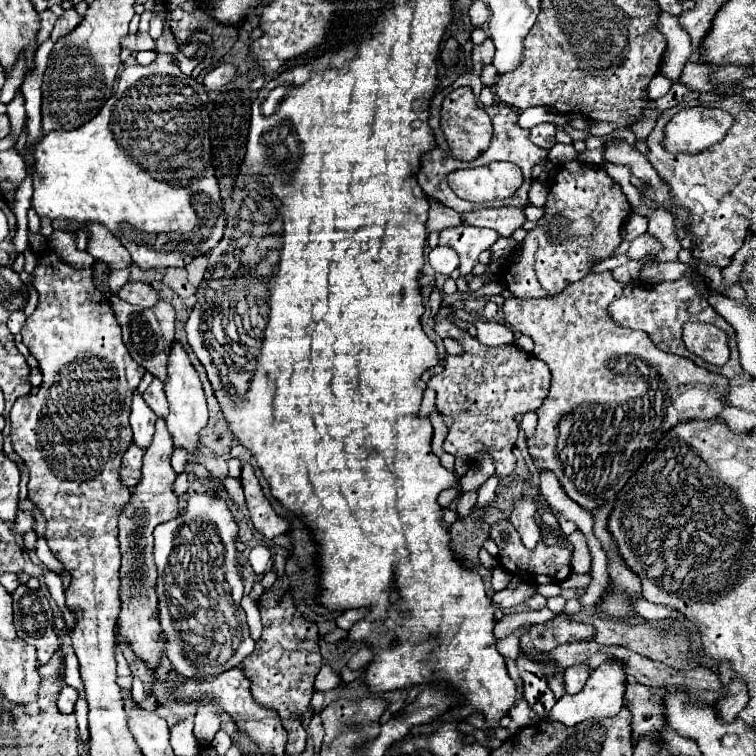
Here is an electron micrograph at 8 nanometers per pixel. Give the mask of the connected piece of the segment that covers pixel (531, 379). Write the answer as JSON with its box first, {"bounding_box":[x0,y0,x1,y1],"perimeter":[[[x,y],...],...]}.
{"bounding_box":[426,324,550,478],"perimeter":[[[438,324],[436,330],[442,338],[458,340],[464,350],[458,356],[448,354],[442,374],[426,382],[438,394],[438,412],[450,416],[454,422],[442,448],[456,458],[468,458],[470,464],[478,464],[488,454],[496,466],[496,476],[504,478],[516,468],[516,456],[512,454],[518,438],[516,416],[536,410],[542,404],[550,388],[550,372],[542,360],[532,356],[530,362],[530,354],[518,350],[514,344],[490,348],[456,326]]]}

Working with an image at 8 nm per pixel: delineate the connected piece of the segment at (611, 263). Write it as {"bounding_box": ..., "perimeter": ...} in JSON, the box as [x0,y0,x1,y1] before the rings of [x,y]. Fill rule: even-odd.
{"bounding_box":[590,254,629,273],"perimeter":[[[626,254],[616,255],[596,264],[596,266],[594,266],[590,272],[600,273],[606,270],[613,270],[627,261],[629,261],[629,259]]]}

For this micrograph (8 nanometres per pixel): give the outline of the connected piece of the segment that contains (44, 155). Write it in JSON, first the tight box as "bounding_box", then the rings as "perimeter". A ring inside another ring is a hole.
{"bounding_box":[30,54,226,270],"perimeter":[[[160,54],[150,66],[138,66],[136,64],[136,70],[134,70],[134,66],[124,68],[124,72],[118,78],[116,92],[106,100],[106,104],[96,114],[96,118],[92,118],[88,124],[84,124],[76,130],[70,130],[70,132],[44,134],[36,144],[30,146],[32,158],[34,158],[34,164],[32,164],[32,184],[34,184],[32,208],[40,216],[46,216],[50,220],[72,220],[78,224],[98,222],[98,224],[106,226],[122,242],[122,246],[128,248],[134,264],[140,266],[142,270],[150,270],[156,266],[162,266],[162,268],[186,266],[192,258],[206,254],[208,250],[212,250],[220,242],[222,232],[224,232],[224,224],[226,224],[222,200],[220,200],[220,192],[218,192],[218,182],[216,182],[214,168],[212,168],[212,150],[210,150],[210,136],[208,136],[210,118],[208,118],[208,110],[204,110],[206,102],[208,102],[208,96],[206,96],[204,86],[196,78],[184,76],[180,72],[180,68],[174,64],[174,54]],[[172,234],[178,234],[186,242],[172,242]]]}

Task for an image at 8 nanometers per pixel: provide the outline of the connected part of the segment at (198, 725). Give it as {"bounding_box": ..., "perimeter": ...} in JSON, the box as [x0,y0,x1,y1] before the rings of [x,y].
{"bounding_box":[194,704,220,746],"perimeter":[[[200,704],[194,718],[194,736],[202,746],[208,746],[220,730],[220,712],[212,704]]]}

